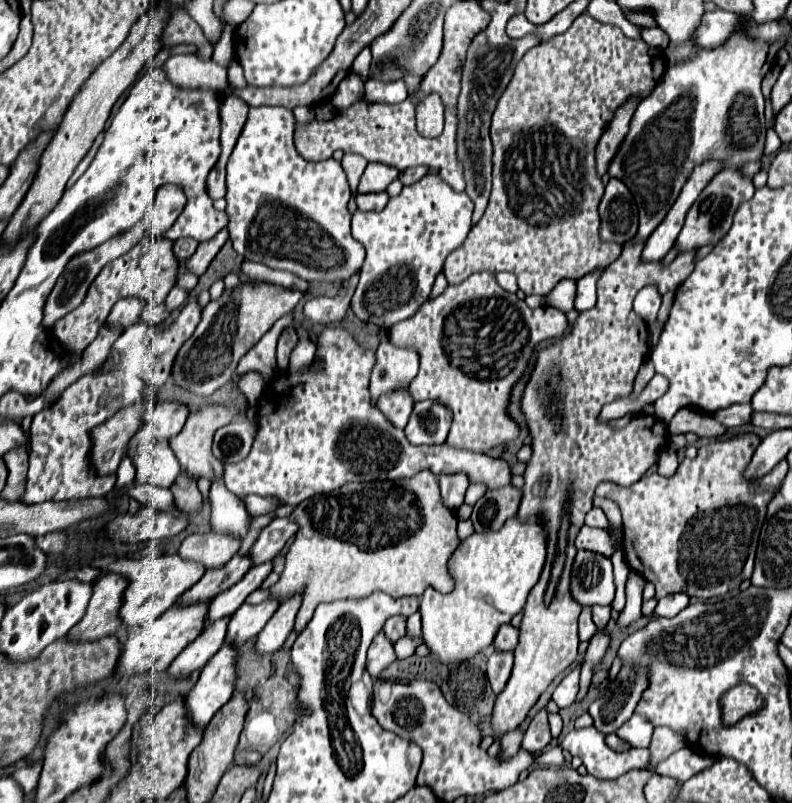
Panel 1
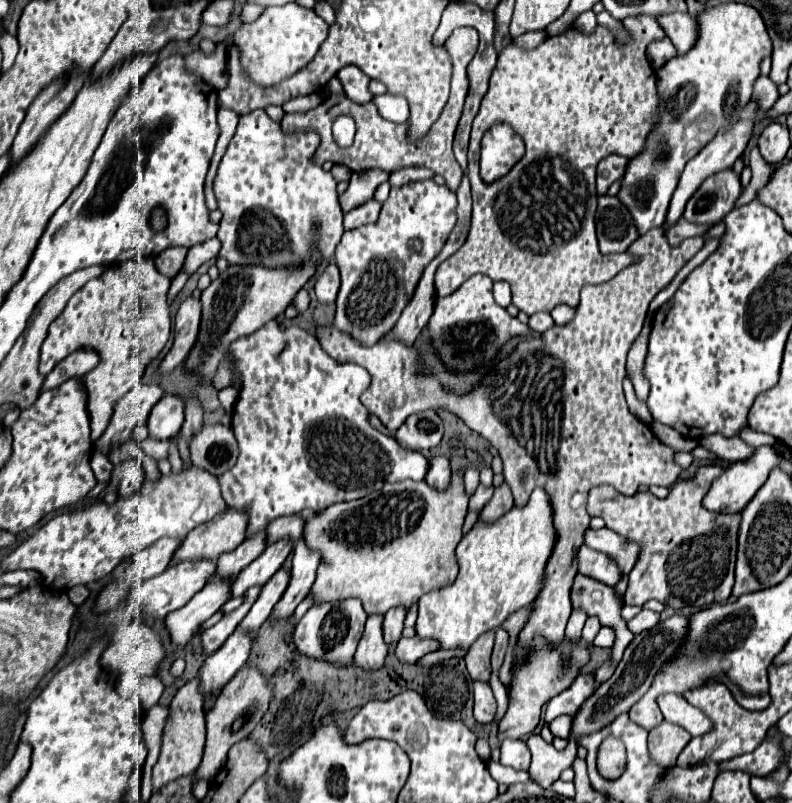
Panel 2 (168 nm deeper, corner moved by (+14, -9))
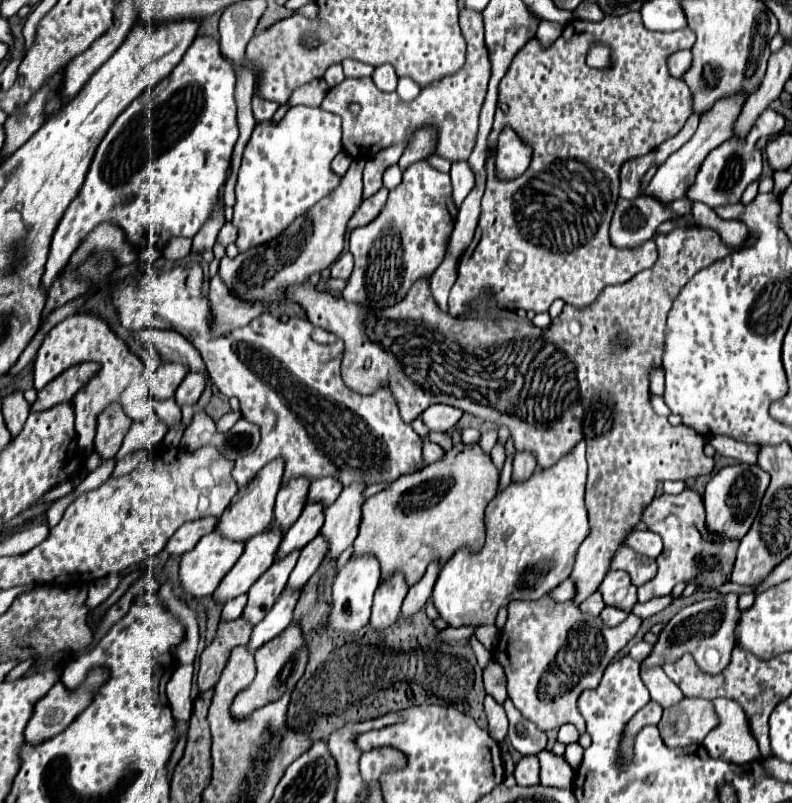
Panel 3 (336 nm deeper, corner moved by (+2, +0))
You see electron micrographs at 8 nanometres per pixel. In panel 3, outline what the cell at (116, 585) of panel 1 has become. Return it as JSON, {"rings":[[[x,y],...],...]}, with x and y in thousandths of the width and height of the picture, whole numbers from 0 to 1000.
{"rings":[[[258,644],[250,649],[237,649],[232,651],[222,666],[212,674],[212,681],[207,686],[212,686],[215,691],[232,691],[237,686],[242,686],[242,681],[247,681],[247,676],[270,661],[270,656],[275,654],[275,644]]]}

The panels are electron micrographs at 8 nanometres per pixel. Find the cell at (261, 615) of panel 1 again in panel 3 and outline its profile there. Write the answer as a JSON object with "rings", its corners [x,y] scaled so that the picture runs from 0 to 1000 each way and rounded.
{"rings":[[[399,666],[379,689],[379,696],[364,721],[364,729],[361,731],[369,731],[369,733],[379,733],[386,729],[386,724],[396,716],[396,711],[404,706],[409,691],[414,689],[414,671],[409,666]]]}

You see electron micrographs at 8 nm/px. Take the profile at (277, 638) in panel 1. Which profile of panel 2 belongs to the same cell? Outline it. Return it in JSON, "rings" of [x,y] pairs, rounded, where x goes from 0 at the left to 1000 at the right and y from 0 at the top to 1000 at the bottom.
{"rings":[[[379,672],[371,682],[371,697],[369,697],[369,715],[366,715],[366,725],[361,737],[356,740],[356,745],[351,747],[351,752],[346,755],[341,772],[356,772],[356,770],[366,770],[366,765],[374,760],[374,755],[386,745],[394,722],[399,720],[399,705],[404,700],[404,690],[394,687],[384,680],[384,675]]]}

